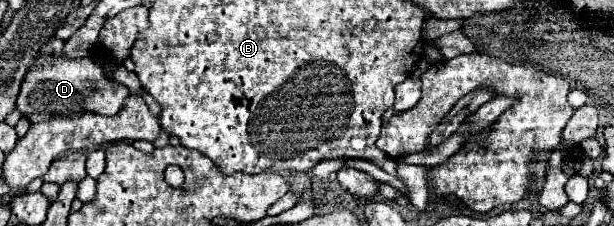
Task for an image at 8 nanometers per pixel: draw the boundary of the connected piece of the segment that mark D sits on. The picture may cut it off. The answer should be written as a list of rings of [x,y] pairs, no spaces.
[[[39,53],[33,65],[27,69],[17,97],[17,109],[31,121],[41,123],[65,115],[83,115],[85,111],[101,111],[101,115],[117,115],[121,101],[129,89],[121,83],[109,87],[105,75],[97,63],[89,57],[81,59],[63,59],[61,55],[43,55]]]

